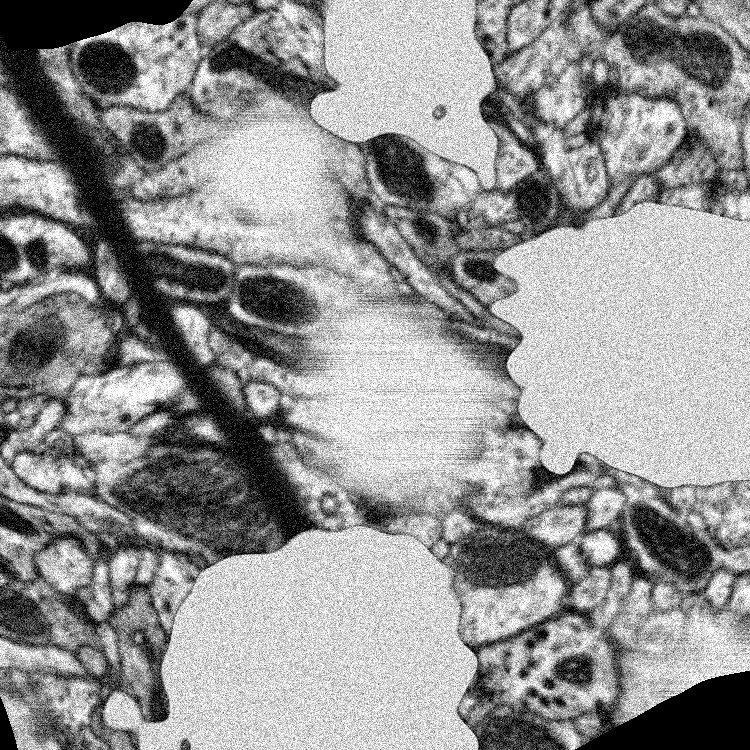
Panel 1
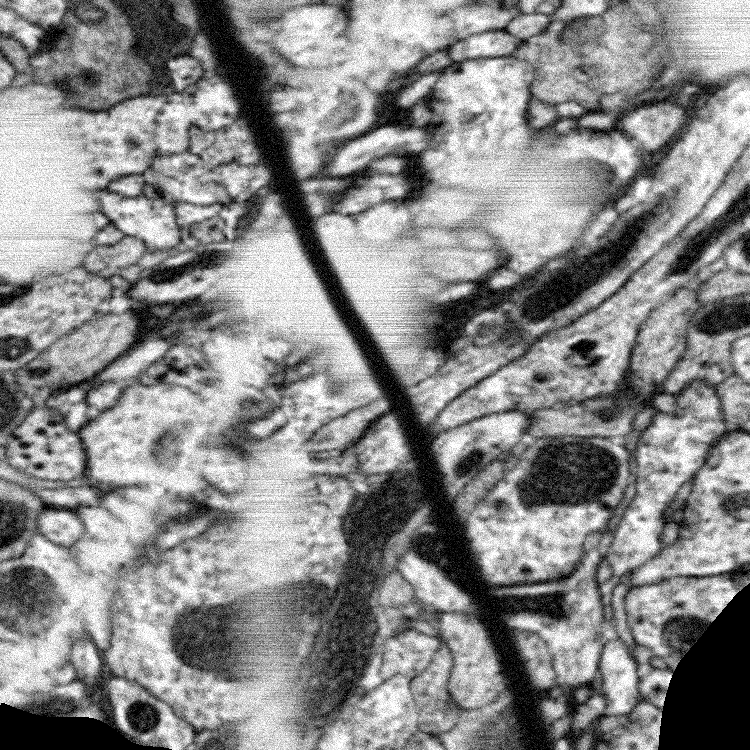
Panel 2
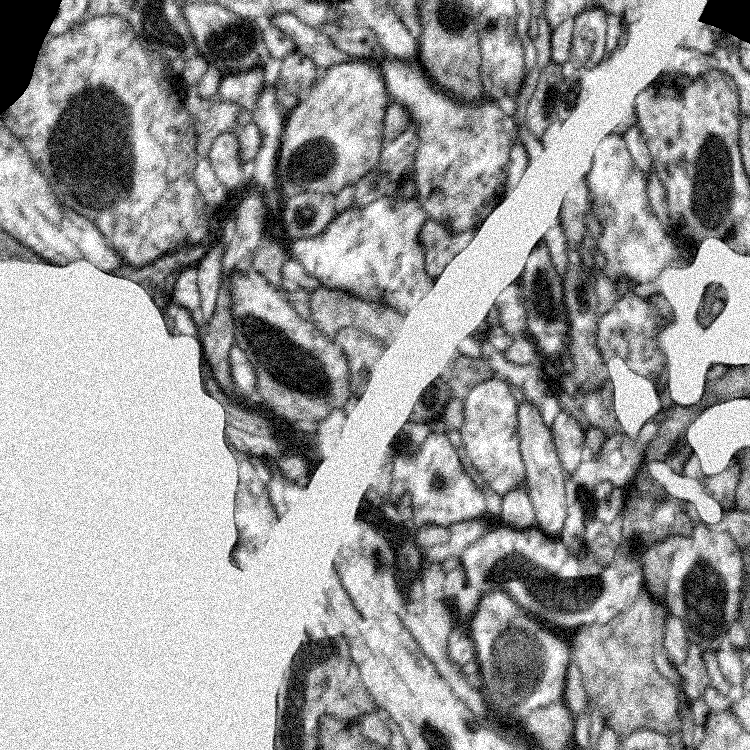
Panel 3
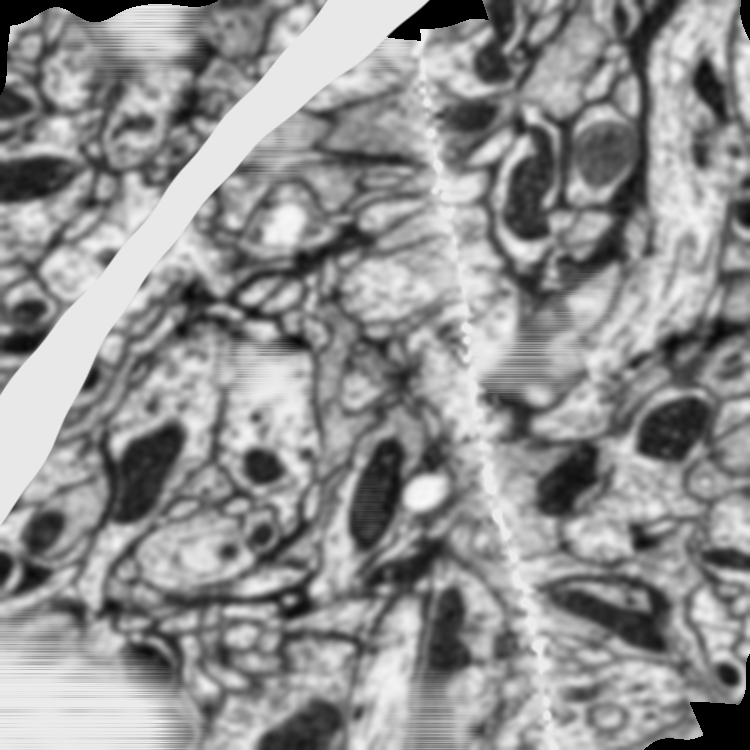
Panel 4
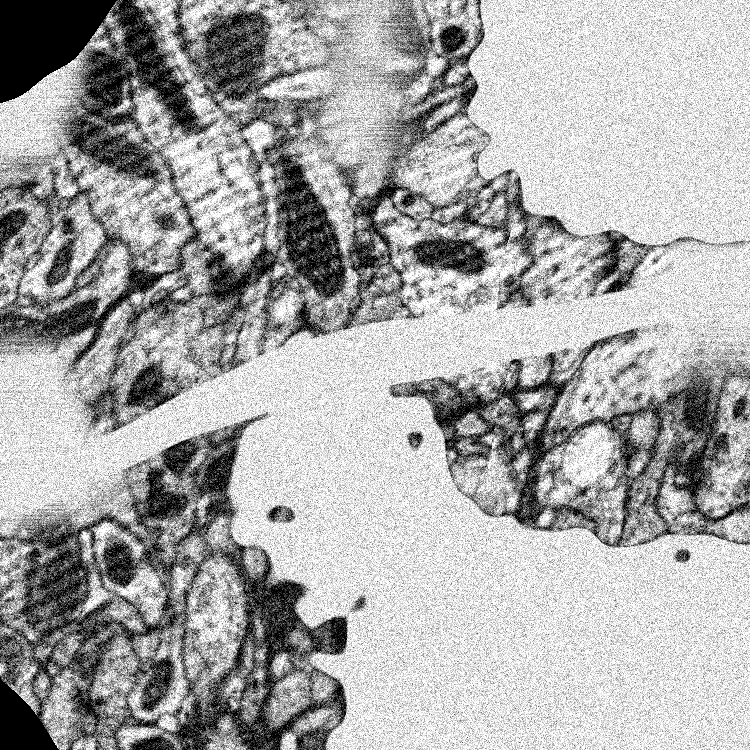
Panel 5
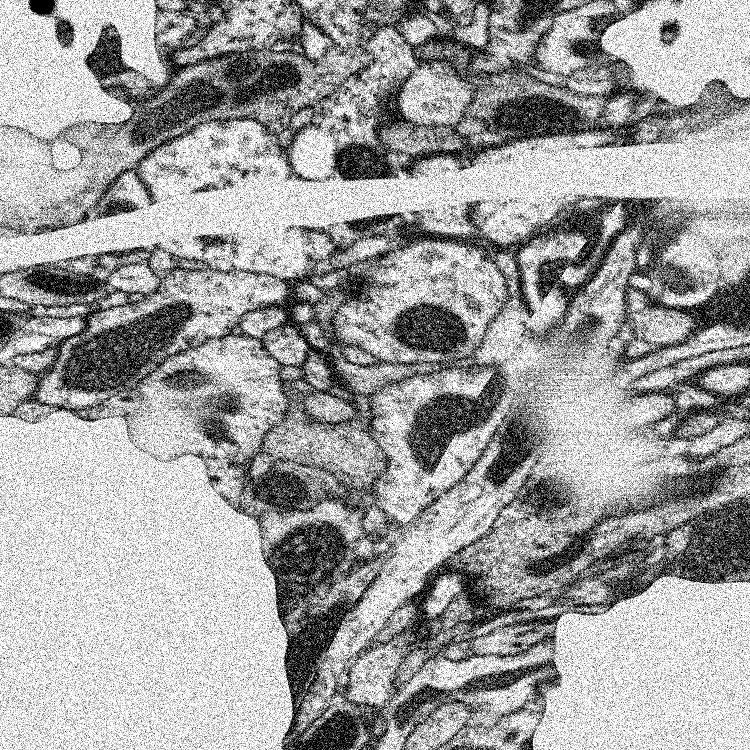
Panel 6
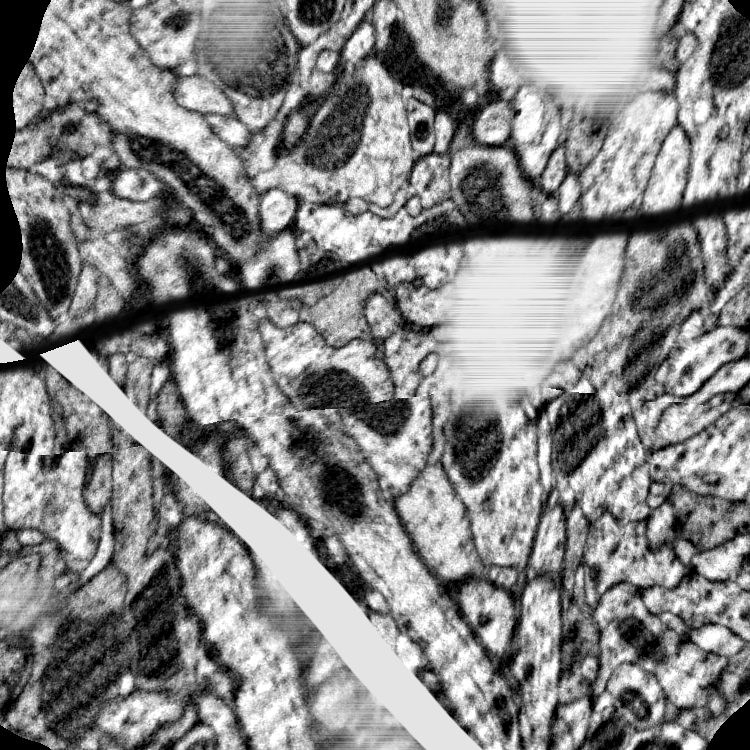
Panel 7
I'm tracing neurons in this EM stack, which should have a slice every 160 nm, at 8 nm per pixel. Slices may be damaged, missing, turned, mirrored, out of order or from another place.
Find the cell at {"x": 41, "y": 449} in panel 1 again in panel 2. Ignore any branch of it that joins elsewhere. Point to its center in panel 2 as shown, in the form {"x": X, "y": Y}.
{"x": 497, "y": 43}

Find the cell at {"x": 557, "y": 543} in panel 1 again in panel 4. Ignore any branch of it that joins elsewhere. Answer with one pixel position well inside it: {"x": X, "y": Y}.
{"x": 244, "y": 637}

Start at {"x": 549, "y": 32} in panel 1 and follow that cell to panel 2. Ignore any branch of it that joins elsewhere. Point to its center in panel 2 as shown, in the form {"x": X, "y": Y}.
{"x": 493, "y": 745}

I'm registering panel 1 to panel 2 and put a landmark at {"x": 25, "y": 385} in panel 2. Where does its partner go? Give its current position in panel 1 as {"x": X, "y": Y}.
{"x": 487, "y": 709}

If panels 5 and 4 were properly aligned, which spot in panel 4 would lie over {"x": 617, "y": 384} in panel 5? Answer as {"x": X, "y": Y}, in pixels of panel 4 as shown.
{"x": 221, "y": 258}

